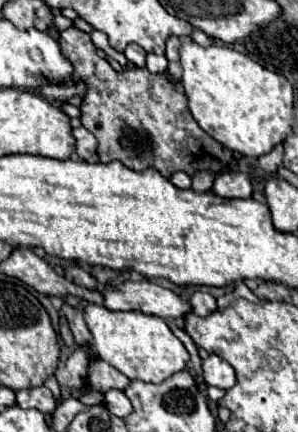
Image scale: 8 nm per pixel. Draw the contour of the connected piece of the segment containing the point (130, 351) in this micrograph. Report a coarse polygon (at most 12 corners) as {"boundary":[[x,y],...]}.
{"boundary":[[90,303],[98,357],[162,383],[190,359],[164,319]]}

